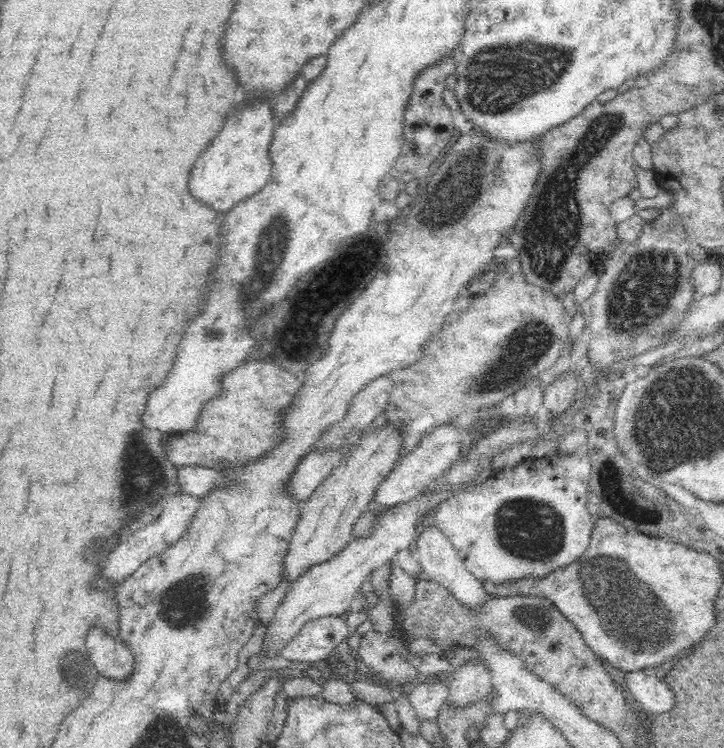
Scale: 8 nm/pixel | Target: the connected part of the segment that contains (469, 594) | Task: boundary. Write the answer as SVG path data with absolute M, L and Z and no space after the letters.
M431 522L423 523L416 540L416 558L423 572L444 586L456 599L469 608L482 608L490 594L466 568L449 538Z

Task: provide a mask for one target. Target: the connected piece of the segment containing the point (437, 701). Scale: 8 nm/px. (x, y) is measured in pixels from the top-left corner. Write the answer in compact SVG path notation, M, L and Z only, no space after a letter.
M425 679L421 684L409 689L405 695L417 714L419 722L436 721L442 704L447 702L450 696L450 688L447 682L436 683Z

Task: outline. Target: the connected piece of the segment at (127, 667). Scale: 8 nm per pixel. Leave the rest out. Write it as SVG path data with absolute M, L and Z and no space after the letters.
M92 626L85 643L99 675L116 681L133 676L135 656L119 636L110 636L99 626Z

